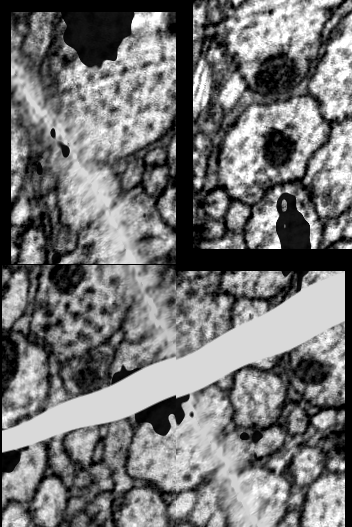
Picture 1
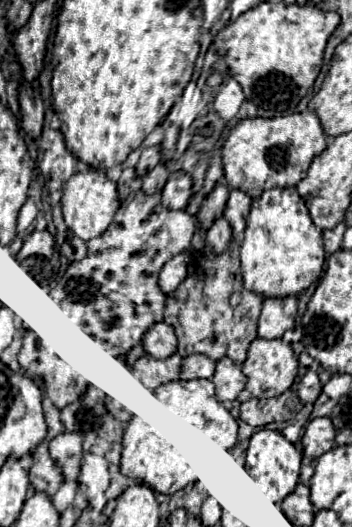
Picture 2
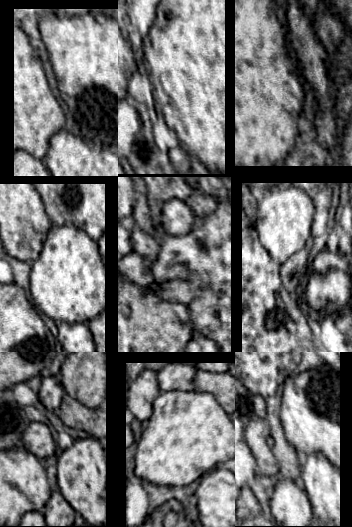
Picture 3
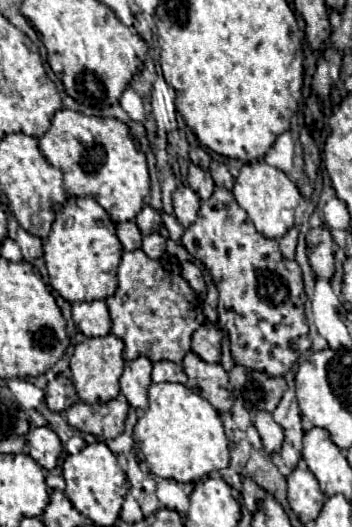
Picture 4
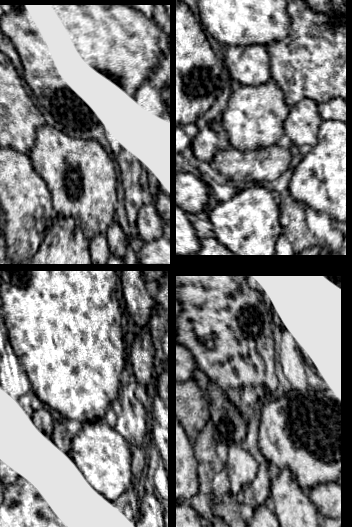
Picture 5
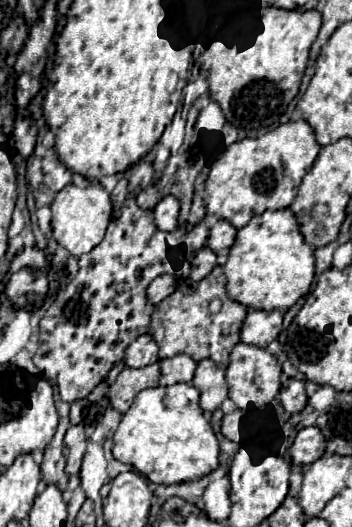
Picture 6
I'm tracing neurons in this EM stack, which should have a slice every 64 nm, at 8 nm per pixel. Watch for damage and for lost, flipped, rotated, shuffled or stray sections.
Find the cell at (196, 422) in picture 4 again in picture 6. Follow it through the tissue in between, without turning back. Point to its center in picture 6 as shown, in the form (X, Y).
(162, 438)

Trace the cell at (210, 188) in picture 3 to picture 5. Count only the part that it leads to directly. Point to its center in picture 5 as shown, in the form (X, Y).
(43, 421)

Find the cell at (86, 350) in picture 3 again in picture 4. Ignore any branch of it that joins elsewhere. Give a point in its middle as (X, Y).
(93, 318)

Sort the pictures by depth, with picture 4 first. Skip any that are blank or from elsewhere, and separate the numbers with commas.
4, 1, 5, 2, 6, 3

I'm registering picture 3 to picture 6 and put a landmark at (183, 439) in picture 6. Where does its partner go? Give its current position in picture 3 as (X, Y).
(166, 444)

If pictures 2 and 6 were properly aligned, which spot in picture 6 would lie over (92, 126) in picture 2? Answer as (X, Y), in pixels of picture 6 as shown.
(91, 136)

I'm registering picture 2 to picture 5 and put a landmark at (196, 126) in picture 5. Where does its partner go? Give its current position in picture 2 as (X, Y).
(319, 372)

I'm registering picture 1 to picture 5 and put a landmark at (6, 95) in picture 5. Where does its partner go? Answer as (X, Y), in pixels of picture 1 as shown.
(343, 66)

